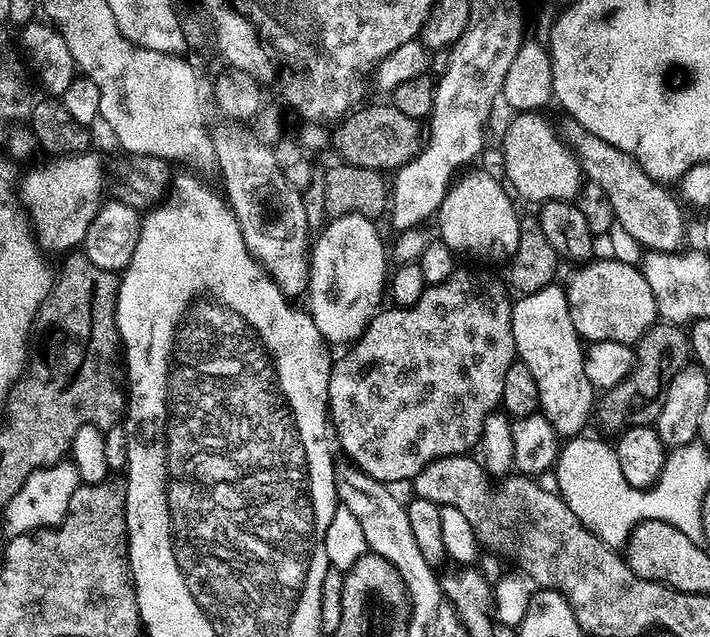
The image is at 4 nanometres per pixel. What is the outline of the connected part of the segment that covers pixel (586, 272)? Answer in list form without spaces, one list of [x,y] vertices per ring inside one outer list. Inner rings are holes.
[[[595,260],[577,267],[580,269],[566,283],[574,330],[584,342],[609,340],[635,345],[658,320],[650,282],[646,282],[643,271],[637,265],[635,268],[620,260]]]

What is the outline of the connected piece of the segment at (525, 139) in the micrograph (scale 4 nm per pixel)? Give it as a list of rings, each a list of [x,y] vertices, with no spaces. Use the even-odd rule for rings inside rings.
[[[526,112],[526,113],[517,113],[514,116],[514,120],[511,122],[510,126],[507,128],[503,138],[502,138],[502,160],[504,162],[504,172],[507,177],[507,183],[510,183],[513,187],[514,194],[519,198],[519,196],[528,201],[535,202],[535,204],[541,204],[543,202],[551,202],[551,201],[571,201],[575,199],[577,194],[579,193],[582,187],[582,173],[580,170],[579,160],[575,155],[572,154],[571,149],[568,148],[566,144],[564,144],[563,139],[557,134],[555,127],[552,127],[548,124],[547,120],[542,117],[541,113],[538,112]]]

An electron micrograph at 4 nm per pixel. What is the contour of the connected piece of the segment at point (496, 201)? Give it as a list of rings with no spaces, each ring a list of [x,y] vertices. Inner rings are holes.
[[[486,172],[463,173],[448,189],[446,198],[440,203],[436,215],[438,236],[455,255],[482,256],[494,260],[511,259],[518,248],[520,234],[520,214],[517,214],[512,201],[513,197],[504,190],[504,184]]]

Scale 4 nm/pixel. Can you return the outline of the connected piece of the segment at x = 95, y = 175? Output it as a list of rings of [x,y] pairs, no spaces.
[[[89,150],[80,155],[52,158],[45,168],[36,168],[25,176],[23,173],[18,190],[45,253],[64,254],[79,249],[101,205],[105,203],[104,164],[94,152]]]

